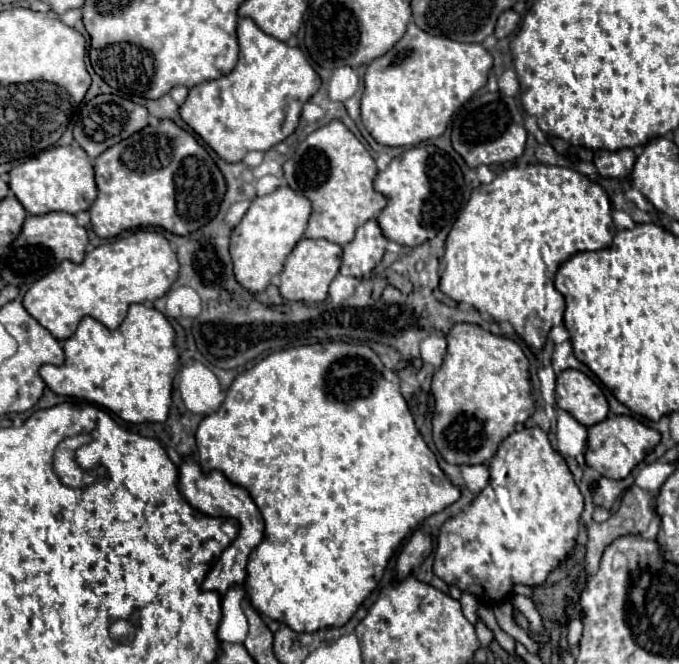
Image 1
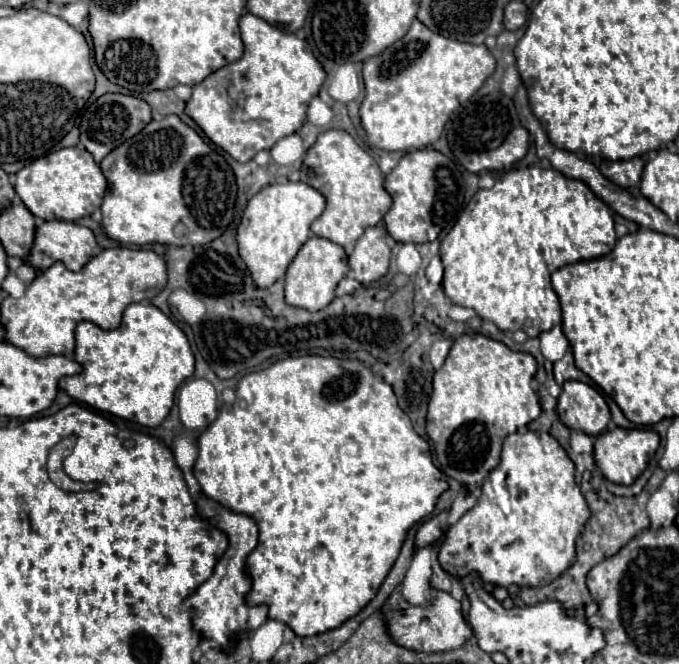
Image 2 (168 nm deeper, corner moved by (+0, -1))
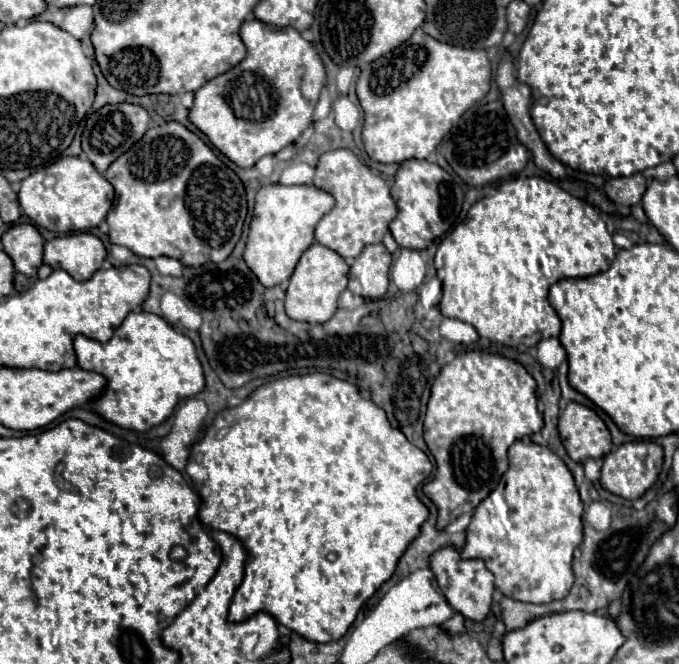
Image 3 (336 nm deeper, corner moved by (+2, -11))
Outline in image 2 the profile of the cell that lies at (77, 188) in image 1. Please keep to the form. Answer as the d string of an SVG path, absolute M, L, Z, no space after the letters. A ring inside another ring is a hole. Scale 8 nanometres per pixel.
M84 146L62 148L50 152L32 164L24 166L16 174L14 190L26 208L42 218L42 220L80 220L90 216L96 208L100 208L104 192L106 192L106 178L100 166L94 162L92 154Z

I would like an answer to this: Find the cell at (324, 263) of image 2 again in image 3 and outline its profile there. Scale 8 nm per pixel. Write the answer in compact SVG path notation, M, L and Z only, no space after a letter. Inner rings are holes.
M312 244L300 258L292 278L290 286L286 290L286 314L292 320L298 322L308 322L308 324L324 324L332 318L336 312L336 302L340 292L346 290L348 284L348 270L350 266L342 256L338 256L334 250L322 246L322 244Z

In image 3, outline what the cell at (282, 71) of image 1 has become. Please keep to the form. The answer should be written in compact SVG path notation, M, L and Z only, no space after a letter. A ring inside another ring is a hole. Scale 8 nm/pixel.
M248 18L240 28L240 38L246 44L246 58L230 68L228 72L206 82L194 98L194 106L190 108L190 122L202 130L208 140L234 164L240 168L254 166L262 156L276 154L278 150L294 144L300 134L312 124L314 106L326 82L324 64L314 50L314 46L300 36L300 32L292 26L276 28L268 26L256 18Z

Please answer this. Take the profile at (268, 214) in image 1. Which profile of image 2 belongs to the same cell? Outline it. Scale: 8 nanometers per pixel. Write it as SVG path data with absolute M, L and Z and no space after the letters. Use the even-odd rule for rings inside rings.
M282 182L262 188L248 202L236 230L240 258L246 262L258 288L268 288L286 274L300 246L310 238L310 224L322 214L326 200L312 186L302 182Z

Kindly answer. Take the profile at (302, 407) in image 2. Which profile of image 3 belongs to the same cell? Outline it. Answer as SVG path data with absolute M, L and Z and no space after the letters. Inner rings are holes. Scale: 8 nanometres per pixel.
M306 374L306 376L288 376L288 378L272 380L260 386L240 406L218 412L216 418L212 420L212 428L206 426L202 438L192 446L186 464L186 474L190 476L194 490L202 498L202 508L198 514L200 522L212 530L232 534L248 550L244 580L232 598L228 620L244 622L252 614L268 612L270 616L276 618L276 622L298 632L306 640L322 644L322 642L336 642L346 634L346 630L356 620L358 610L392 576L398 558L406 552L408 544L420 534L420 526L428 518L428 508L416 496L416 488L432 474L432 464L420 448L412 446L400 430L394 430L390 426L382 408L378 408L372 400L360 396L354 384L346 380L338 380L330 374Z

